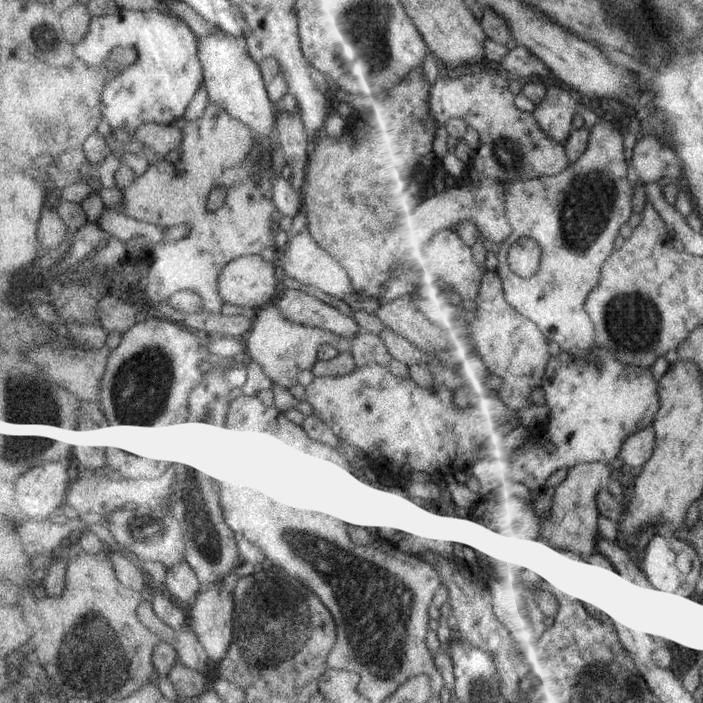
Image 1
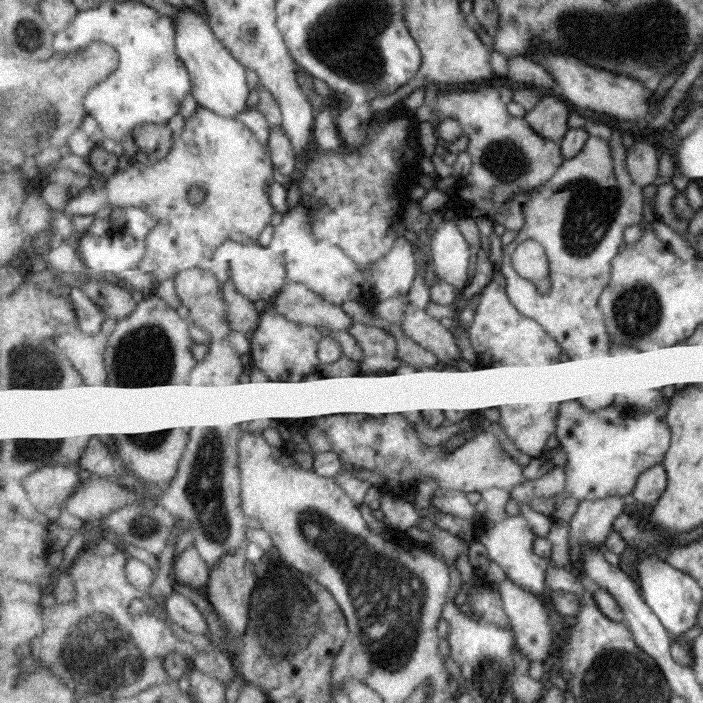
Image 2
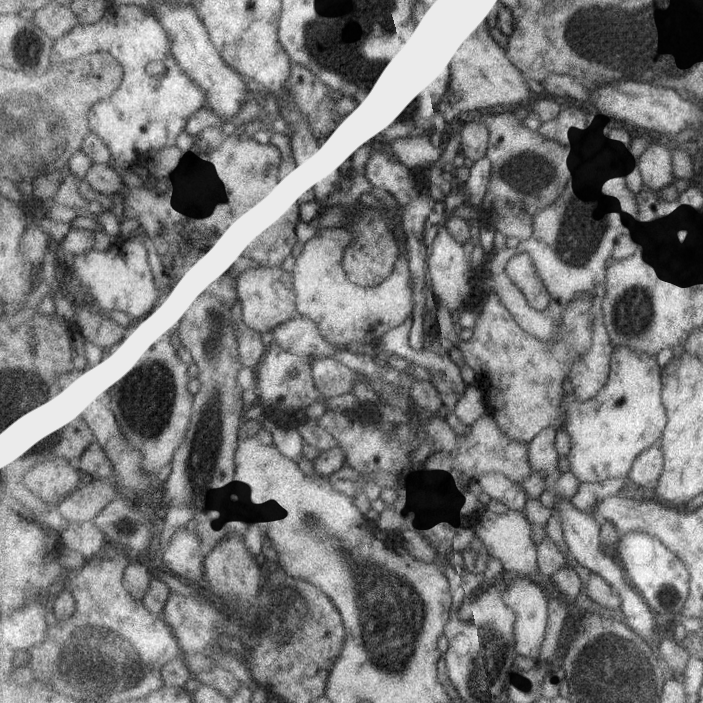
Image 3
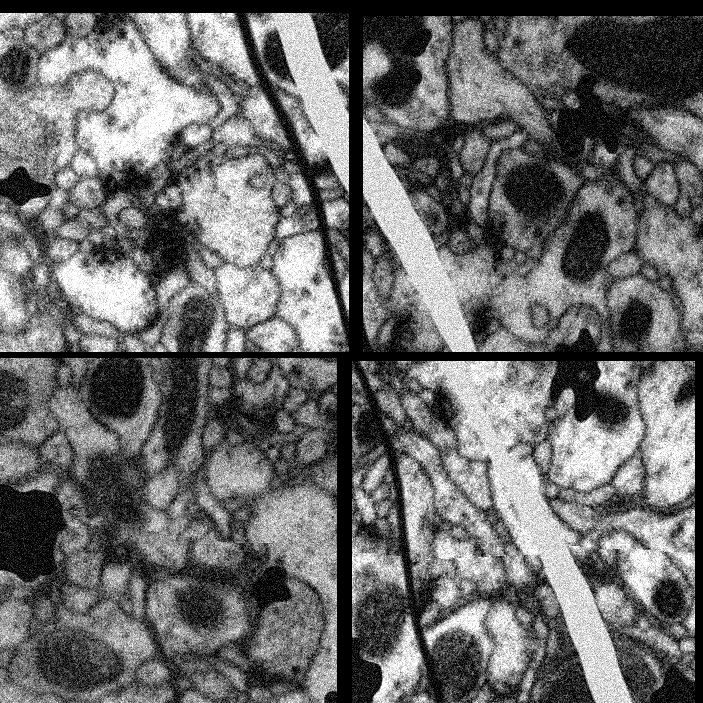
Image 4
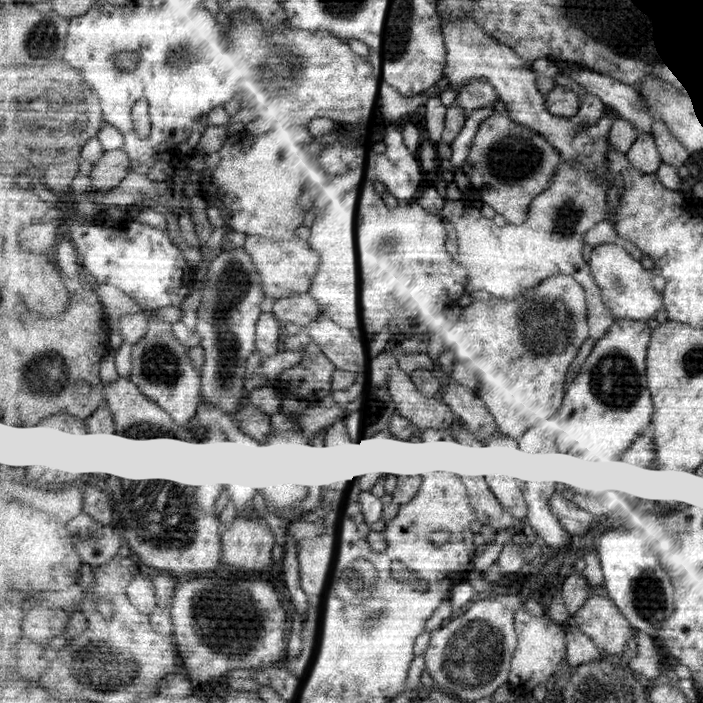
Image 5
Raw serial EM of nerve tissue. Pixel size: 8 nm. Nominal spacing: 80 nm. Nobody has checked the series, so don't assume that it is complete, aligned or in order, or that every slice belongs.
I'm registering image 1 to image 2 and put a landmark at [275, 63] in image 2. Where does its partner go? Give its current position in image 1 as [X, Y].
[288, 63]

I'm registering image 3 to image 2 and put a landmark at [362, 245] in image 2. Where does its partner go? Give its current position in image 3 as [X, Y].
[362, 276]

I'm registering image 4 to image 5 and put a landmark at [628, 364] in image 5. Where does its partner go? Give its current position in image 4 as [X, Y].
[620, 387]

